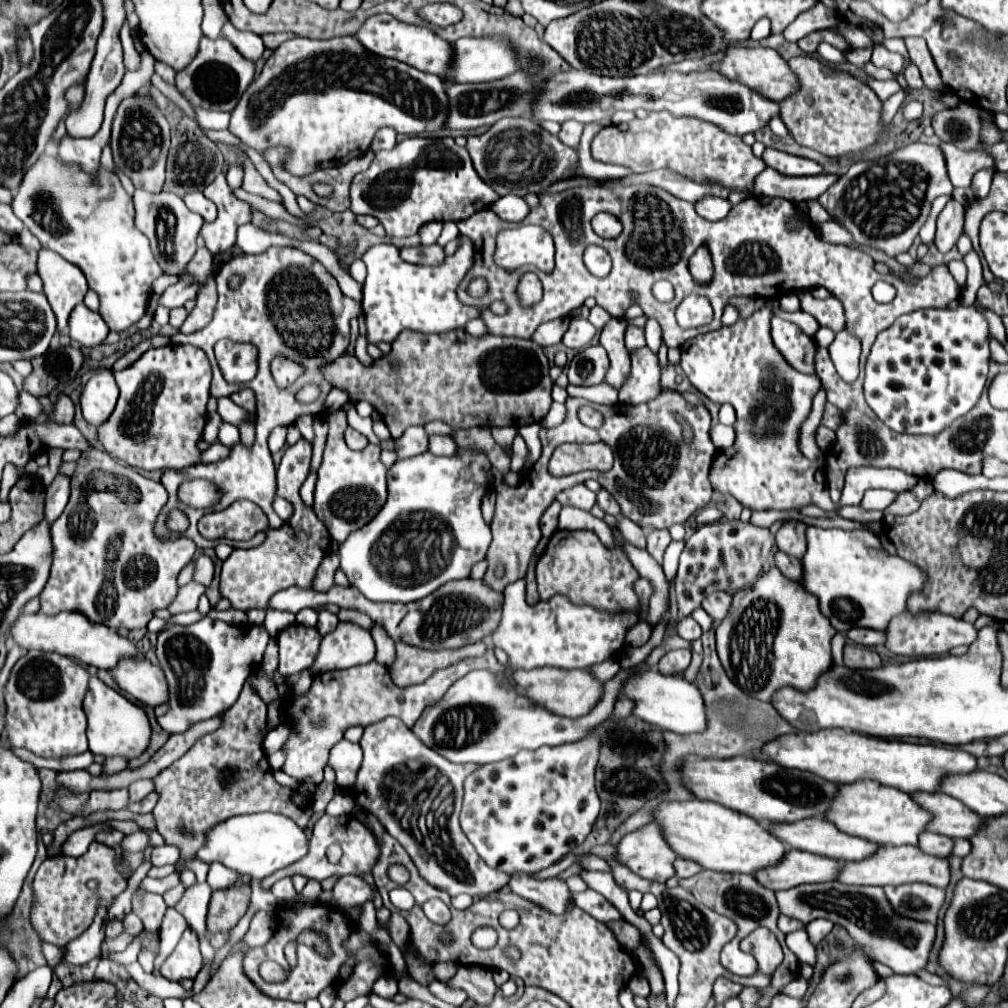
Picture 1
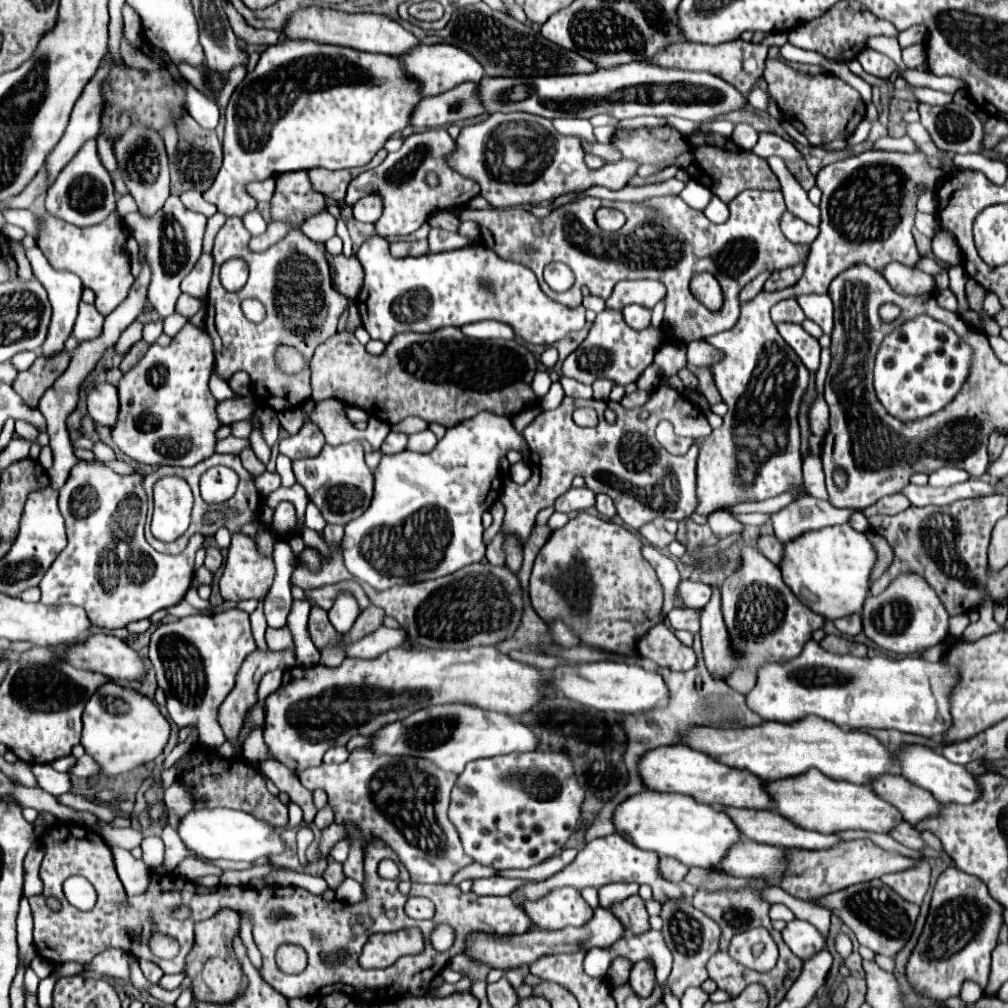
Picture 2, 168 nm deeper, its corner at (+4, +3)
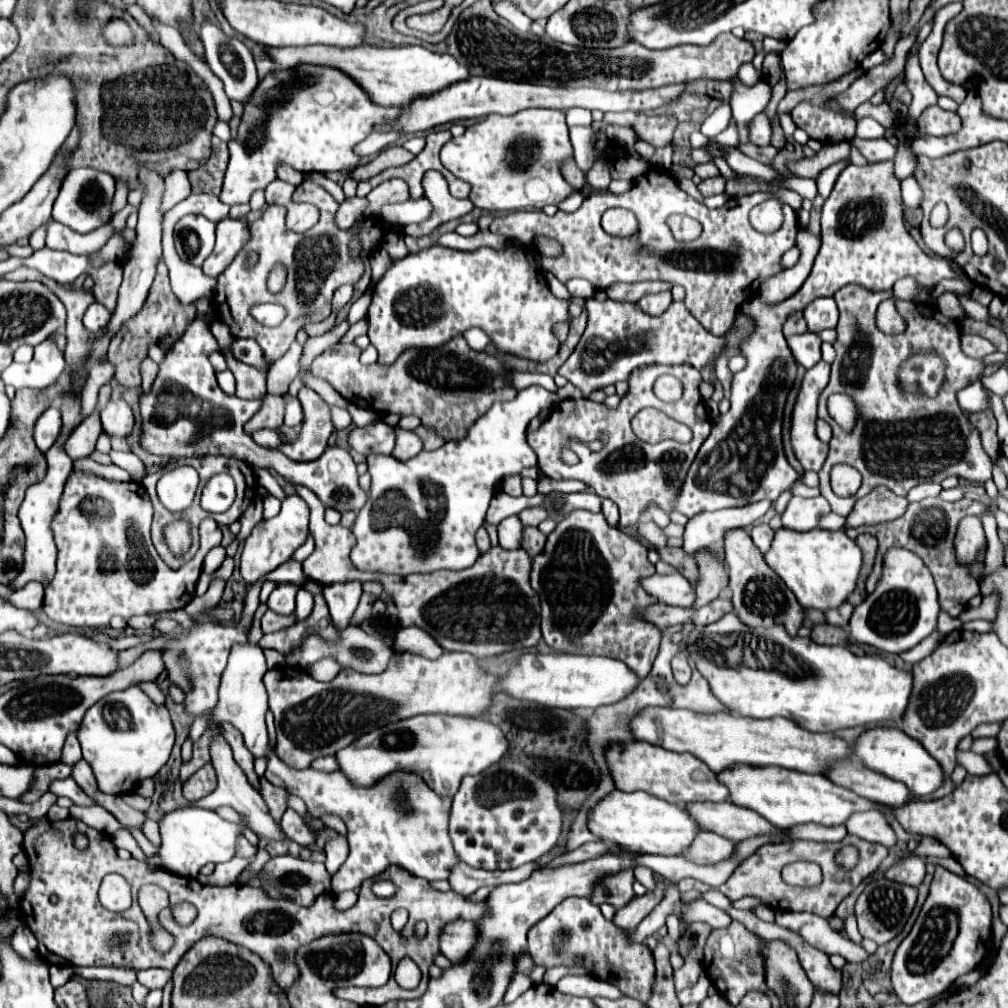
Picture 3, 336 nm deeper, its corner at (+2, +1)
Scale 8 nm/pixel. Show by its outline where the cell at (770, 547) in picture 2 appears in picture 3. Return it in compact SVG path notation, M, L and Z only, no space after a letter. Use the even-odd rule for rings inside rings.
M760 523L760 525L754 525L754 527L752 527L750 537L752 537L752 541L756 543L756 547L764 553L764 551L768 551L768 547L770 547L770 543L772 543L772 539L774 539L774 531L770 529L768 523Z

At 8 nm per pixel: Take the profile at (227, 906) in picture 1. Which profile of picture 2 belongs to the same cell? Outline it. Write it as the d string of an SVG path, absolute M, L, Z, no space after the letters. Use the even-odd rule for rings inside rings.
M220 909L214 917L196 925L196 945L194 945L194 949L192 949L192 953L186 961L186 975L192 979L194 999L200 999L200 1001L230 1001L230 997L236 997L246 987L246 979L244 979L242 985L230 985L230 987L210 987L206 983L206 969L208 969L210 961L232 961L232 963L236 963L234 951L230 949L230 939L238 933L238 927L240 927L240 915L234 909ZM214 989L230 989L230 991L214 991Z

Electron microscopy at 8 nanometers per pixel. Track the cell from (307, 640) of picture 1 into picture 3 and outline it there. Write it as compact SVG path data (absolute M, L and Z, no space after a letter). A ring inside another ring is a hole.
M268 609L264 613L264 617L262 617L262 631L264 633L274 633L274 631L290 627L292 623L296 623L296 613L292 613L292 615L280 615L280 613Z

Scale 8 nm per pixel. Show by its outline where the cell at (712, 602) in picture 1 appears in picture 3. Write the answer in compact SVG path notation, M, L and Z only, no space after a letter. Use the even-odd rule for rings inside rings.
M654 573L650 577L642 577L640 585L648 595L674 607L690 607L694 603L694 589L680 573Z

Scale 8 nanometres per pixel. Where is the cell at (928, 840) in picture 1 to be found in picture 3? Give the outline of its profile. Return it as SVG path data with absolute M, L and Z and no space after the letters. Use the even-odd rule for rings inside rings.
M880 811L852 813L846 821L846 829L856 837L862 837L866 841L876 841L886 847L892 847L896 843L896 835Z

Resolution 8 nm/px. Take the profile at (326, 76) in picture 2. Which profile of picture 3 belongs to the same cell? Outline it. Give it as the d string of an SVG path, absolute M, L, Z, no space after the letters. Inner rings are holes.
M300 65L288 71L276 71L266 75L260 85L256 87L250 103L244 103L242 123L238 127L236 137L228 143L230 147L230 163L226 169L224 185L220 199L228 205L248 203L250 195L256 189L264 189L270 181L276 179L276 163L286 161L294 169L308 173L308 171L340 171L340 169L354 169L358 163L358 155L352 151L356 143L364 141L376 123L384 123L388 119L396 119L400 113L398 107L380 107L374 105L364 91L352 83L344 73L330 69L330 67L316 67L316 65Z

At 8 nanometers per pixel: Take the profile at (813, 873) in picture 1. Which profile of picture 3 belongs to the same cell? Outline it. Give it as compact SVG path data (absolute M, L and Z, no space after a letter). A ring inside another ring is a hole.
M700 831L696 833L692 845L682 853L682 857L696 865L712 865L728 859L732 851L734 851L734 843L730 839L724 839L710 831Z

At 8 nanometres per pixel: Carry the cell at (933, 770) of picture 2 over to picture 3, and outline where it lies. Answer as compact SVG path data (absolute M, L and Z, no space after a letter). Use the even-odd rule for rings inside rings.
M896 727L868 729L856 737L856 743L852 747L856 749L854 755L858 755L858 759L864 765L868 765L870 769L874 769L878 773L884 773L886 777L892 777L894 781L904 783L908 787L908 791L916 797L930 795L944 783L944 773L942 773L942 767L938 765L938 761L934 761L928 755L928 751L924 751L924 747L920 743L916 743L916 739L908 737L906 733L902 733Z

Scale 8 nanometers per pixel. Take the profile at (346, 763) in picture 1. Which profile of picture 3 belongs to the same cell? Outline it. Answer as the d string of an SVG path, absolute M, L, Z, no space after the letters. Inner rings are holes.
M320 757L310 763L312 769L316 771L336 771L336 757Z

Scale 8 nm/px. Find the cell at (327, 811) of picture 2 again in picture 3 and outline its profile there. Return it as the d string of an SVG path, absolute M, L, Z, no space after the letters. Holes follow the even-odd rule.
M338 835L336 839L330 839L326 843L324 853L326 853L326 863L324 865L326 865L328 873L334 875L342 867L342 863L346 861L346 857L348 857L348 843L346 843L346 839L342 835Z

